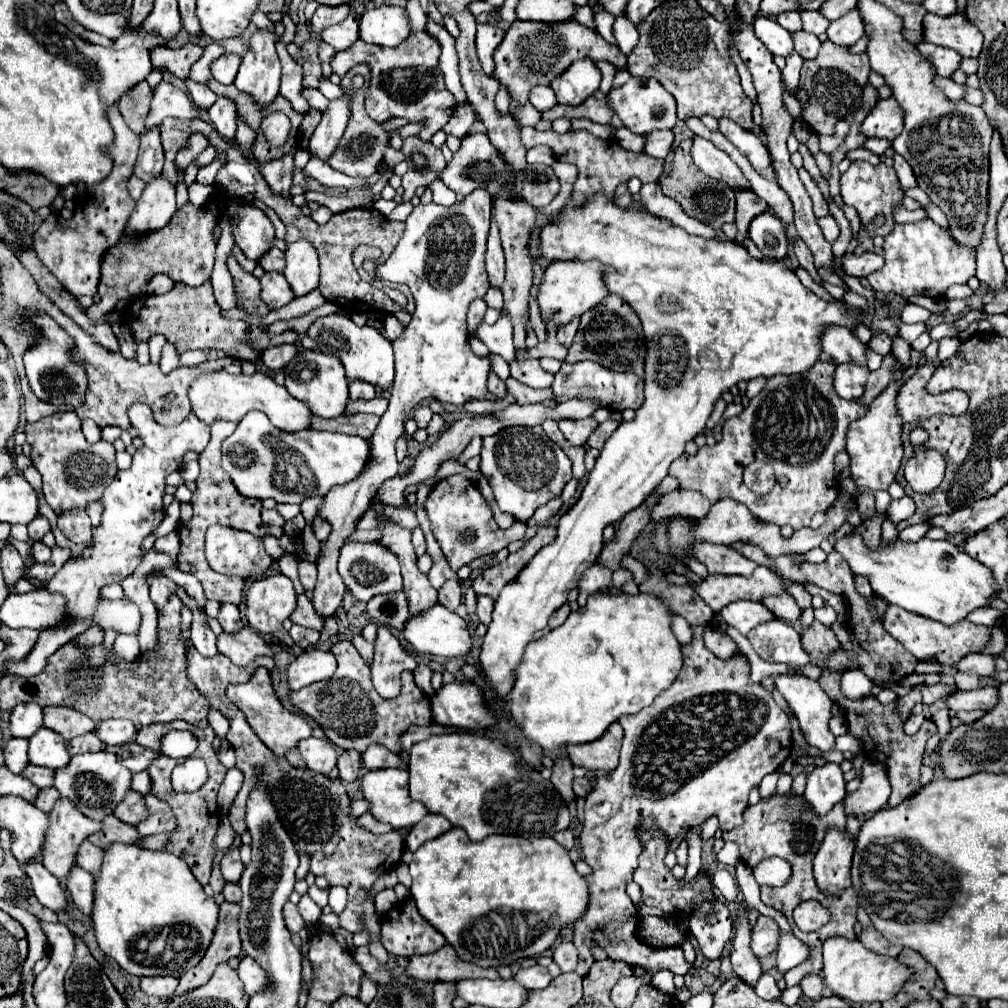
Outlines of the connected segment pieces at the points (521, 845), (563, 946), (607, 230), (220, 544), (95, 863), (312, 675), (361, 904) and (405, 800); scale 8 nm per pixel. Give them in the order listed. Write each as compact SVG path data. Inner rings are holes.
M452 828L452 832L446 832L444 836L438 836L436 840L422 844L414 854L412 854L412 862L410 862L410 876L412 876L412 898L416 902L418 912L438 930L444 934L444 938L448 940L448 944L452 944L452 948L456 950L456 954L462 960L474 962L478 966L502 966L502 964L514 964L520 958L534 958L538 954L542 954L546 948L552 946L552 942L556 940L556 936L560 934L564 924L572 924L576 918L580 918L580 912L586 908L588 904L588 888L586 888L586 880L576 872L568 850L564 846L560 846L554 838L520 838L520 836L506 836L506 834L492 834L480 842L472 842L468 840L466 832L462 828Z
M560 942L554 948L554 962L560 966L562 972L574 972L576 964L578 964L578 956L576 956L576 948L572 942Z
M600 192L592 194L582 206L574 206L570 196L560 214L540 226L538 238L540 258L546 262L598 260L604 266L614 268L612 272L604 272L604 286L634 308L642 320L646 336L644 404L636 410L636 418L632 422L622 422L606 440L582 496L558 520L558 536L554 544L542 548L532 558L532 564L528 564L528 568L524 568L516 578L516 584L508 584L494 604L492 622L480 650L480 672L492 682L498 698L504 698L510 692L512 672L520 662L526 644L532 642L534 632L548 626L548 618L568 602L568 592L578 586L580 576L596 564L596 556L602 548L604 526L614 524L624 514L638 508L666 478L670 464L684 454L686 442L704 432L706 420L712 414L716 400L722 398L722 392L730 390L740 380L806 372L818 360L818 334L824 324L846 324L846 328L854 328L854 316L844 310L842 300L822 300L810 292L798 276L784 266L784 262L760 262L736 242L692 236L670 220L658 218L646 210L620 208L612 198L606 198Z
M218 524L206 532L206 560L216 572L242 578L262 576L272 564L258 536Z
M84 840L76 850L76 864L80 864L84 870L96 874L100 868L100 856L102 856L102 848Z
M306 650L288 666L288 688L300 690L318 680L328 680L336 670L336 658L330 652Z
M188 644L186 648L186 674L190 682L202 692L204 698L208 698L210 708L222 712L230 720L230 732L228 742L236 752L236 768L244 772L244 784L230 806L230 824L236 830L236 834L242 834L248 830L246 826L246 800L250 792L260 786L270 796L272 804L276 806L280 820L288 832L288 836L294 842L294 848L298 852L306 852L310 856L310 872L314 876L324 876L330 886L344 886L348 888L348 904L346 910L340 914L340 926L348 932L360 932L366 930L370 934L370 942L380 938L380 922L374 910L374 900L370 896L370 888L388 870L394 870L396 864L402 858L404 852L404 836L400 830L392 830L384 836L372 834L364 828L354 826L354 820L348 814L350 798L342 786L342 782L336 778L328 778L324 774L310 772L306 768L294 768L288 764L286 758L280 758L272 754L264 742L252 732L248 726L244 714L226 698L226 686L244 682L254 672L254 668L264 666L268 670L274 668L274 660L268 656L256 658L256 662L250 662L246 668L232 664L224 654L216 654L214 658L202 658L196 648Z
M380 768L380 770L364 770L360 776L360 788L364 794L364 800L370 804L370 814L384 824L390 824L392 828L404 828L418 824L428 810L420 802L412 802L408 796L408 772L402 768Z

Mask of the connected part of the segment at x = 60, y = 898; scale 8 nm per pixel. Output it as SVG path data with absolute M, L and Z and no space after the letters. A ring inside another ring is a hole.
M30 860L22 868L32 882L34 896L54 912L62 910L66 904L66 894L64 894L60 882L56 880L56 876L52 876L38 860Z

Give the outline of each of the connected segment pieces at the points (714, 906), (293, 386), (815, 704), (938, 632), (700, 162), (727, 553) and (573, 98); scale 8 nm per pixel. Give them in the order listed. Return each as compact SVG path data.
M724 900L702 902L690 916L690 932L706 958L720 958L724 944L732 938L732 916Z
M300 348L296 358L284 366L286 376L286 390L304 402L308 402L310 410L320 418L336 418L344 414L348 402L348 380L344 376L344 366L336 356L324 356L318 350L304 350Z
M778 674L772 676L774 678L774 688L784 696L784 700L788 702L788 706L792 708L794 716L800 722L800 730L806 738L806 742L810 746L816 746L820 750L832 750L834 748L834 734L828 728L828 722L832 718L832 700L828 700L826 692L820 688L820 684L816 680L810 680L802 674Z
M890 604L886 608L884 620L886 620L886 632L890 632L918 660L934 656L934 658L938 658L940 664L946 664L946 666L954 666L962 656L966 656L970 652L978 652L988 642L988 628L986 626L976 626L966 618L958 620L952 626L946 626L946 624L936 622L936 620L928 620L920 614L906 612L906 610Z
M694 136L692 158L708 178L722 182L732 190L752 190L750 180L742 174L738 164L726 152L718 150L712 142Z
M696 544L696 558L706 564L710 574L740 574L750 576L756 568L756 562L744 558L730 546L718 544Z
M578 60L576 64L572 64L572 68L568 68L568 72L564 72L564 76L558 76L550 86L556 92L560 104L578 106L598 90L600 70L592 60Z

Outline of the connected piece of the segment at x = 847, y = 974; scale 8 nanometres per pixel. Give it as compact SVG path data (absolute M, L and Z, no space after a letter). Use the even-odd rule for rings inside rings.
M832 936L830 940L824 940L822 946L824 952L824 968L822 978L826 988L844 1000L850 1002L884 1002L892 998L908 980L912 974L910 968L904 968L896 958L888 958L882 954L876 954L868 948L864 948L858 940L848 940L842 936Z

